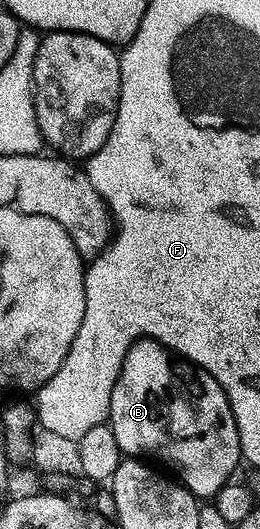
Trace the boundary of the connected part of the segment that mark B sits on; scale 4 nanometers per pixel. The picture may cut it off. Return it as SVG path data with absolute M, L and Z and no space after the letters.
M141 338L133 343L131 349L121 365L121 371L117 377L115 388L111 392L109 401L109 416L107 424L115 432L115 440L119 443L122 455L125 456L149 456L145 454L158 454L161 458L166 458L173 465L172 473L179 479L181 485L186 486L198 500L216 499L217 494L225 487L226 482L234 477L233 469L236 468L237 462L242 461L241 445L239 444L239 428L235 424L235 416L231 412L231 404L215 376L208 374L203 368L194 366L192 362L185 361L180 356L174 356L162 342L156 342L153 338Z

